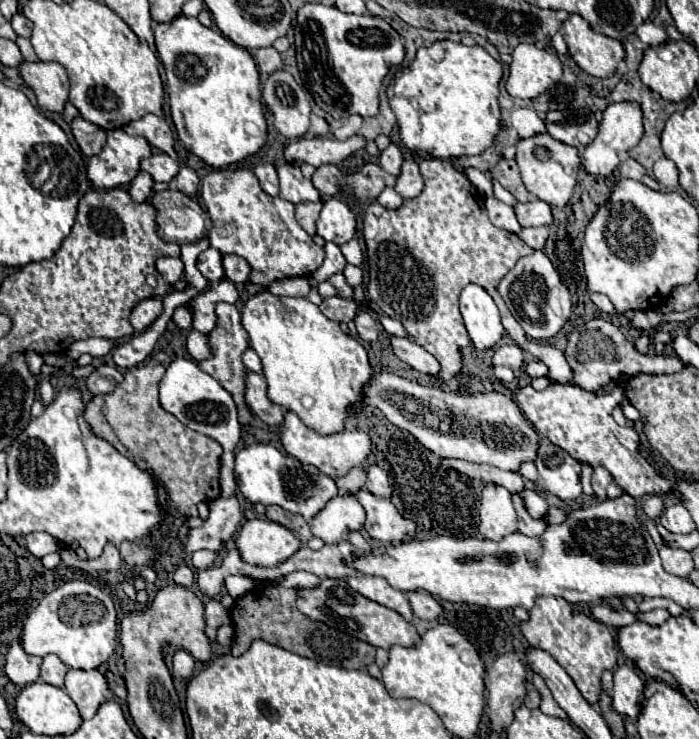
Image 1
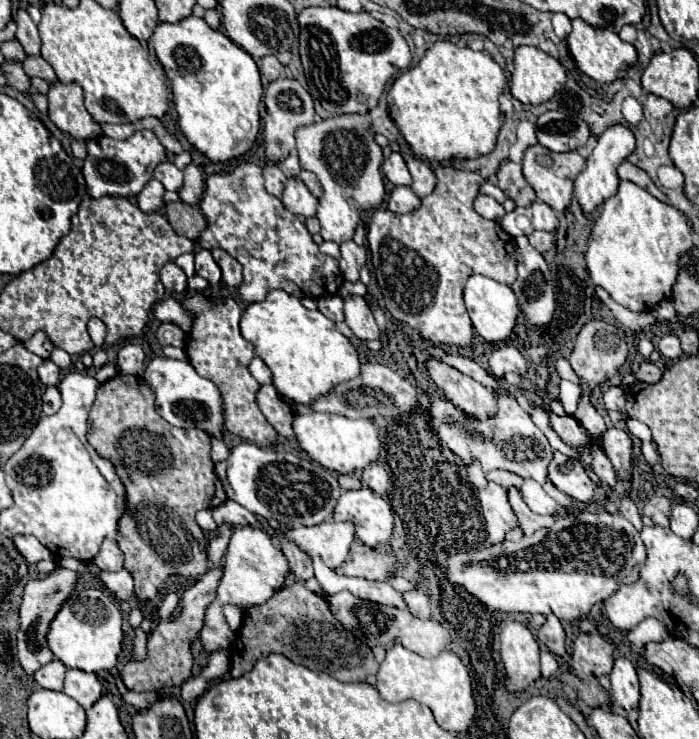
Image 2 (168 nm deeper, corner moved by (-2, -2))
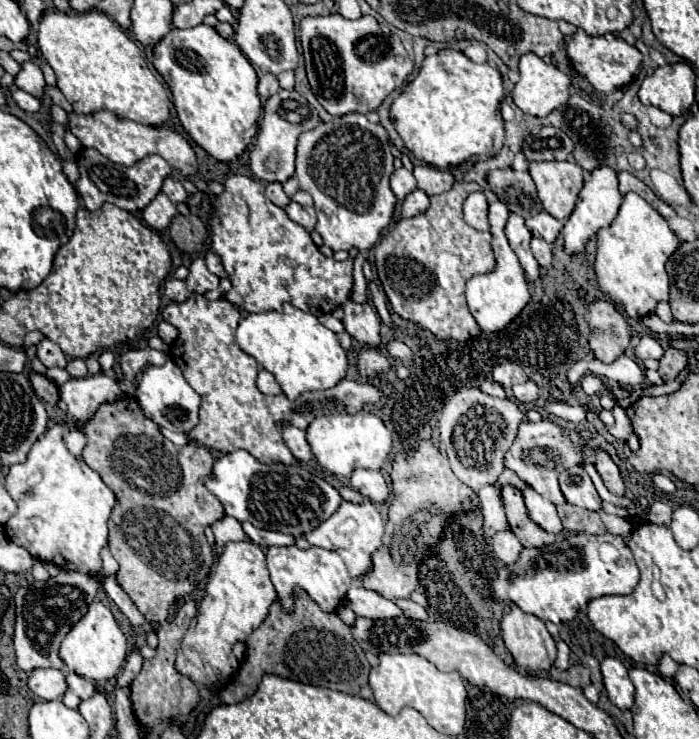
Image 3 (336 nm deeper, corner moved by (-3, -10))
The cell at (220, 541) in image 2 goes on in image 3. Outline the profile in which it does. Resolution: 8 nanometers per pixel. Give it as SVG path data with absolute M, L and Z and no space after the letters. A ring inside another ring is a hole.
M230 516L218 520L218 524L212 526L212 532L214 532L214 536L216 536L216 550L218 550L218 552L220 552L220 550L224 548L224 544L230 542L230 540L242 540L242 538L248 540L246 534L244 534L244 530L242 530L242 524L240 524L236 518L230 518Z

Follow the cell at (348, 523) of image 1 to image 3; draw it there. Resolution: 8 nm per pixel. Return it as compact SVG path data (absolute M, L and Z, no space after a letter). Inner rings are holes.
M298 546L268 548L266 562L270 568L272 584L274 584L276 594L278 594L278 604L286 612L290 612L294 608L296 590L310 596L324 612L334 612L342 604L346 590L354 584L354 580L350 580L350 574L346 570L344 560L336 552L324 550L324 548L314 548L314 546L308 550L300 550Z

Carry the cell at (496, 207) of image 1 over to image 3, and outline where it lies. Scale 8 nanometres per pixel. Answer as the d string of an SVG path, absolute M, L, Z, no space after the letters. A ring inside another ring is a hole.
M472 192L464 200L464 220L472 228L480 232L488 232L488 202L484 192Z

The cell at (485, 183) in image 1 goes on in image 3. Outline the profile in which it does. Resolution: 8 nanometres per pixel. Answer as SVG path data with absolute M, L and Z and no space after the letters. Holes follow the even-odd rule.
M486 192L486 196L488 196L488 204L490 204L488 218L490 218L490 234L492 234L492 250L494 250L496 266L492 272L472 276L466 282L466 300L468 300L468 308L470 308L472 316L476 318L478 326L484 332L496 332L496 330L506 328L522 312L522 308L530 300L530 288L524 278L524 270L504 236L504 226L506 226L510 212L492 192Z

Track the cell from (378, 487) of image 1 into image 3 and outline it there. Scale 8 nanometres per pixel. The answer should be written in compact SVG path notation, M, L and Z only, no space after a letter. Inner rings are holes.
M356 468L350 474L350 486L356 488L362 496L370 498L376 504L384 504L386 498L388 498L388 494L390 494L388 484L386 484L382 472L378 472L378 470Z

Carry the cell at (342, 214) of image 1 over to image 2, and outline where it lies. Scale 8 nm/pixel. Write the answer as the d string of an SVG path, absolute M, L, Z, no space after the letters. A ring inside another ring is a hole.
M343 114L335 118L327 118L319 124L311 124L299 128L295 132L297 152L301 160L301 168L317 174L325 194L319 198L317 218L321 222L323 240L331 242L347 242L353 238L353 232L359 222L359 212L375 208L385 198L385 186L369 178L381 178L381 146L375 144L373 132L369 130L369 122L361 114Z

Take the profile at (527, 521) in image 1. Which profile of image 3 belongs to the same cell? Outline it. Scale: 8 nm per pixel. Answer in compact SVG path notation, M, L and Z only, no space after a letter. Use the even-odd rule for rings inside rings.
M502 486L500 490L504 506L506 506L506 516L510 530L516 534L520 544L524 548L540 548L546 544L554 542L554 534L542 530L528 514L528 508L524 504L522 492L514 486Z

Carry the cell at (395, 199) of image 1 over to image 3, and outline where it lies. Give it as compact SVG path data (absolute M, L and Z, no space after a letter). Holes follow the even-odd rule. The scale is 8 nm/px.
M414 190L410 196L406 196L406 200L402 202L402 216L410 218L410 216L418 216L422 212L426 212L430 206L428 196L422 190Z

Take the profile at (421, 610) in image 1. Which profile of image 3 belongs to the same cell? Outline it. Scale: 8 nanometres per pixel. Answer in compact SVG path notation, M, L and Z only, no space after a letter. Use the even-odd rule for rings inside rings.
M396 600L396 604L402 608L406 618L414 618L414 620L428 620L426 608L422 608L420 604L412 602L412 600Z

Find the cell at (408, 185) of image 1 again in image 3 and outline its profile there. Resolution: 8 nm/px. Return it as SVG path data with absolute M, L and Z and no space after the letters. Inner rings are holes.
M416 166L414 176L418 182L418 188L424 190L428 196L442 194L442 192L450 190L454 184L454 176L450 172L438 170L434 166Z

